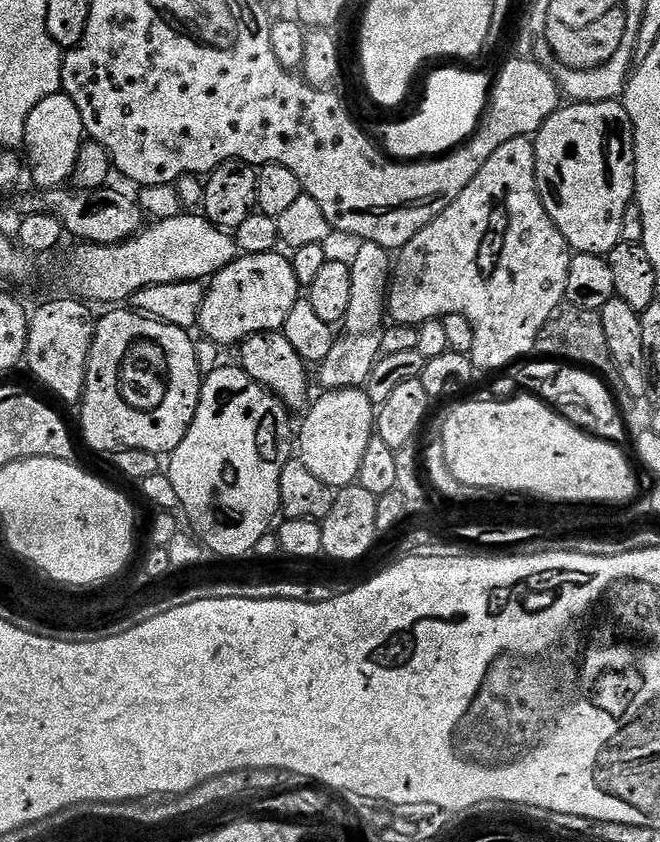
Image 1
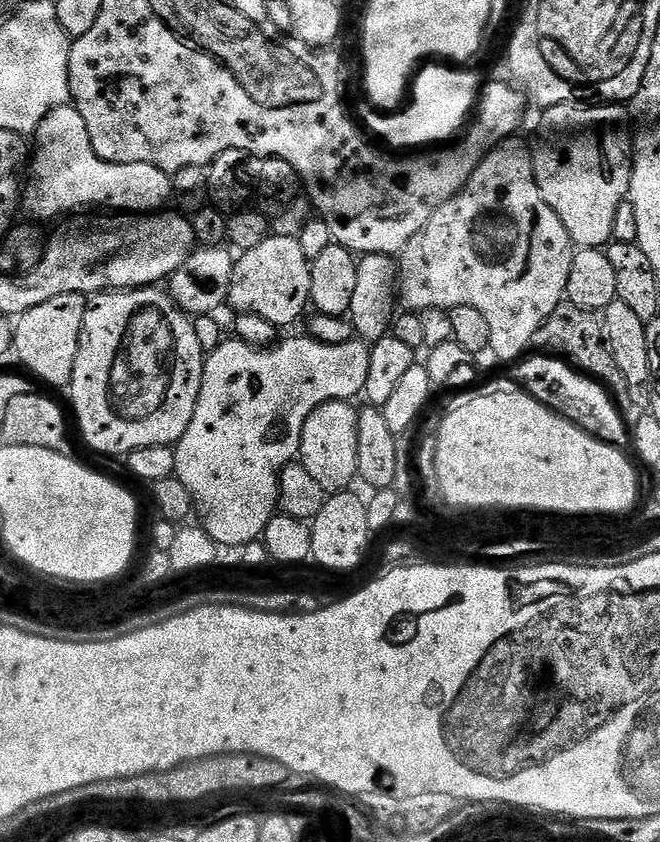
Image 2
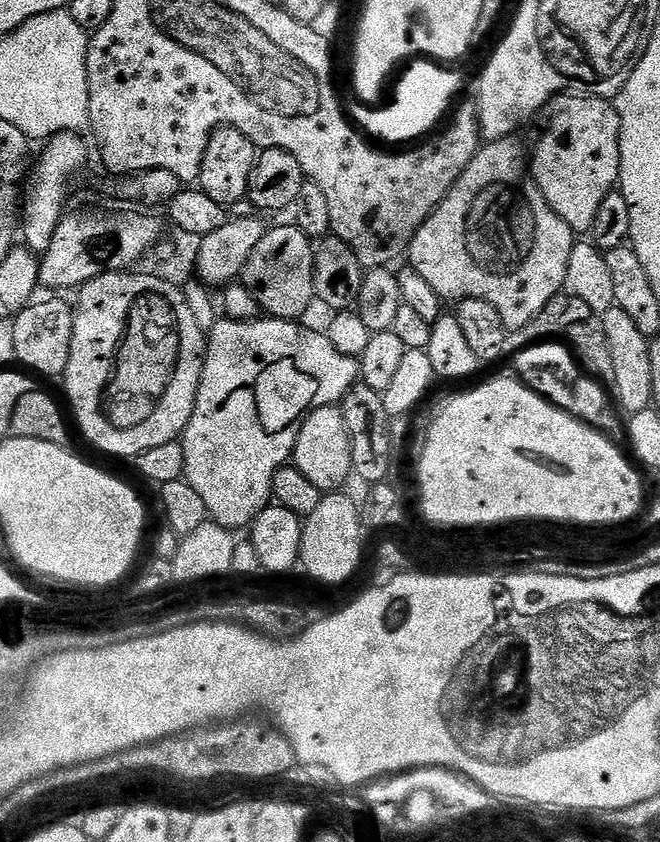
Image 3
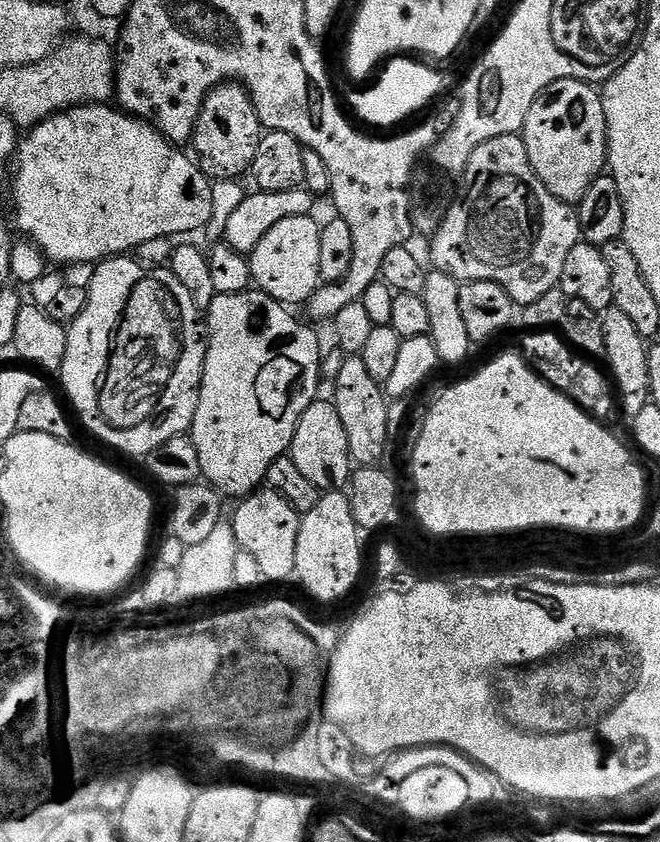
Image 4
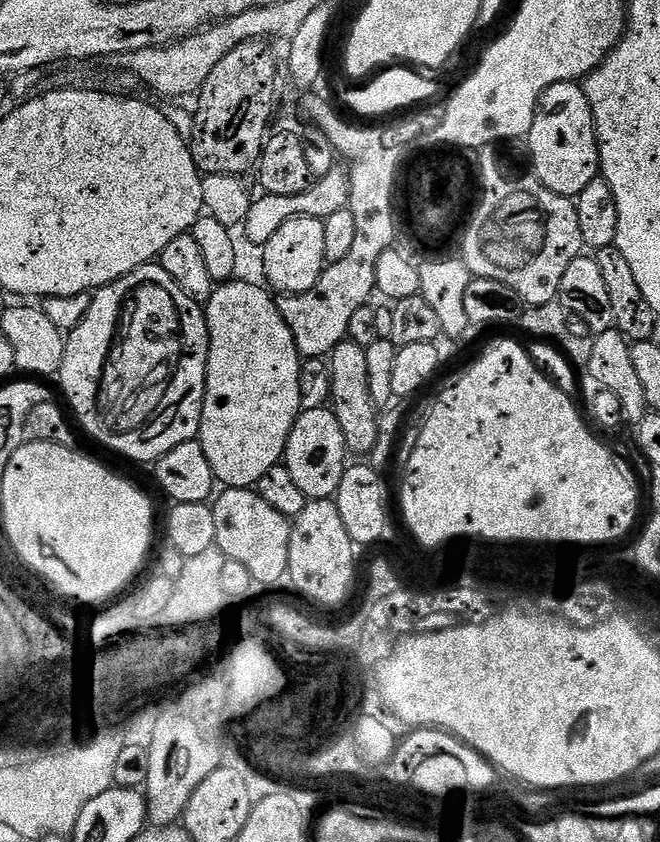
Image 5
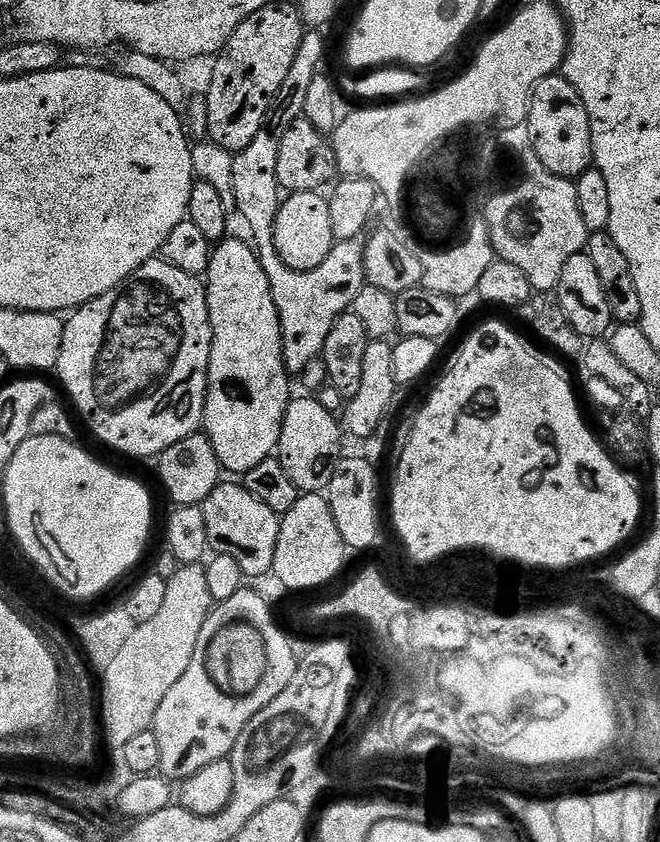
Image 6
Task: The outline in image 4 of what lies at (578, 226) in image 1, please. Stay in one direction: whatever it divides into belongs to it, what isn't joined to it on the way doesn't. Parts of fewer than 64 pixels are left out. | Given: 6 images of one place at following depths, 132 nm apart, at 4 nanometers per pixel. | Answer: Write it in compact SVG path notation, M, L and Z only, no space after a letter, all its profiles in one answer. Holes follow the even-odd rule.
M583 80L561 83L533 106L522 133L523 155L543 191L569 206L579 205L608 163L604 97L592 88L595 87Z

